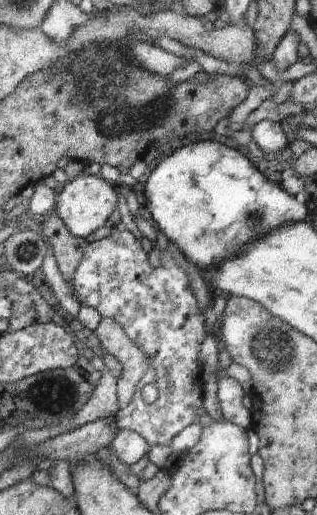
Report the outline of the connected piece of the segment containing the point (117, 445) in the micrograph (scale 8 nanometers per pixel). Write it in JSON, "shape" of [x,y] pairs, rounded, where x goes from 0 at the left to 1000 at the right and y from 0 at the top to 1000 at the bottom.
{"shape":[[[379,833],[347,862],[344,878],[407,907],[429,901],[473,870],[476,866],[432,839]]]}

